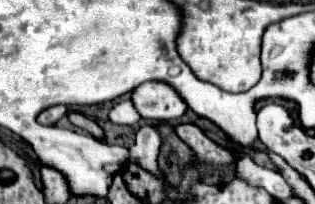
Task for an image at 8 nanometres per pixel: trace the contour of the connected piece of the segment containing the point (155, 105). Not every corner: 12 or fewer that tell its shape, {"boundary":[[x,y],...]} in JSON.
{"boundary":[[143,82],[131,102],[145,120],[173,120],[187,104],[161,82]]}

